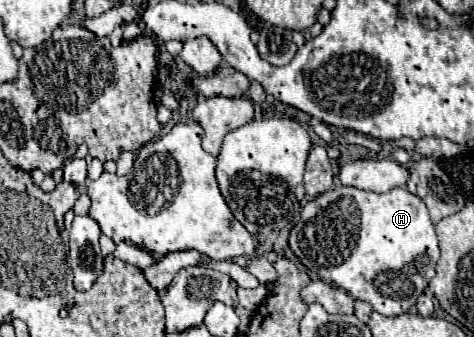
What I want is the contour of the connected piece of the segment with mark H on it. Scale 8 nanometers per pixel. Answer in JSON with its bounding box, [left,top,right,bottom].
[288,184,440,316]

